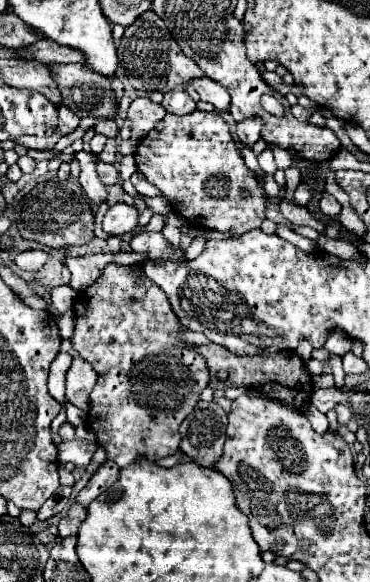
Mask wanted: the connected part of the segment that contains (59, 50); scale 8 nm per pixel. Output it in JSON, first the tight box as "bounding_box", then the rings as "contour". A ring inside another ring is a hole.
{"bounding_box":[16,38,84,66],"contour":[[[44,38],[44,40],[36,42],[34,46],[28,46],[26,50],[18,50],[16,54],[20,54],[24,60],[28,60],[28,58],[38,60],[40,58],[40,62],[46,66],[58,64],[58,62],[84,62],[84,56],[78,50],[60,46],[50,38]]]}

